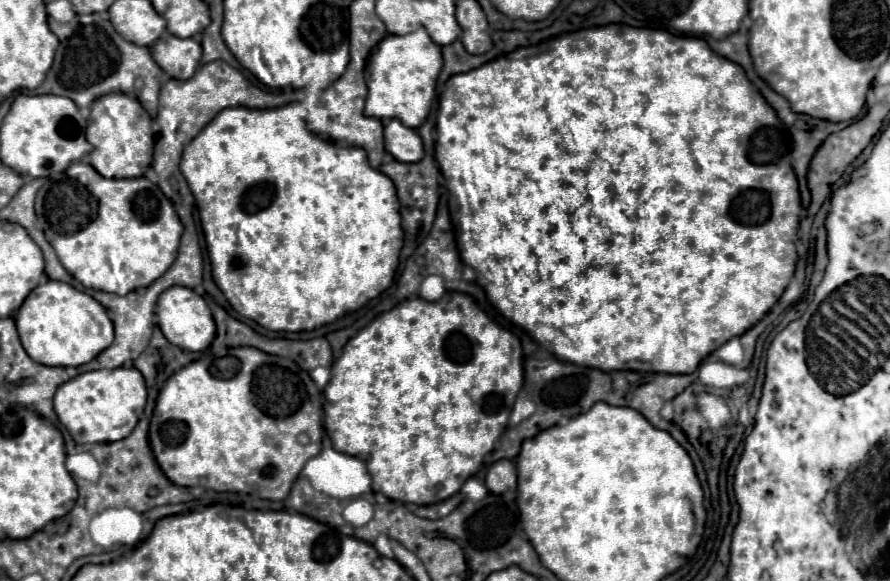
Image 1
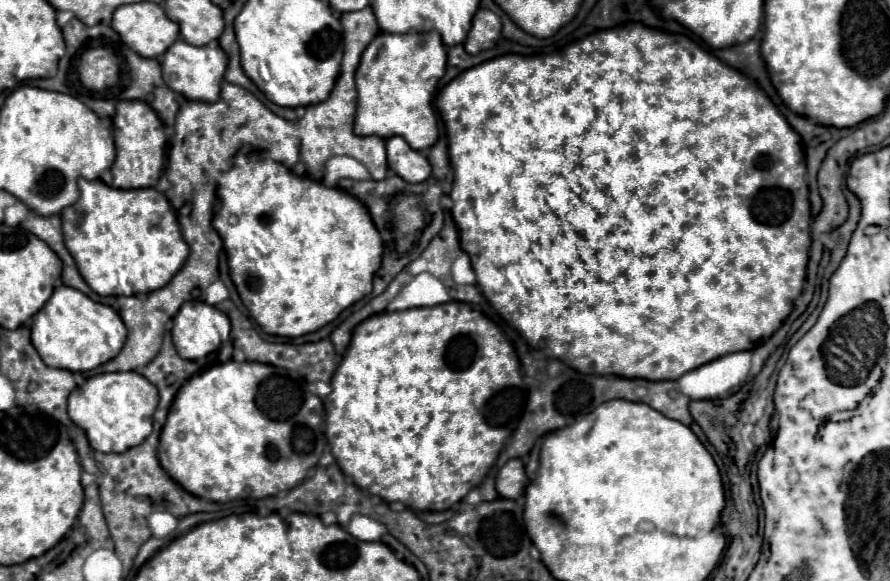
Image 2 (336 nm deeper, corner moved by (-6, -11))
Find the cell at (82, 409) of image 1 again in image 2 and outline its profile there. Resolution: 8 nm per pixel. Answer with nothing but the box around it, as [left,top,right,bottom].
[68,372,158,452]

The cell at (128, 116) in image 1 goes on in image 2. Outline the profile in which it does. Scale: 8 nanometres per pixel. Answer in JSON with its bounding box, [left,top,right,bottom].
[112,100,168,188]

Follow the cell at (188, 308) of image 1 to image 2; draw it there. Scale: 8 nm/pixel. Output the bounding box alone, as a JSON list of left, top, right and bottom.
[172,300,231,360]

